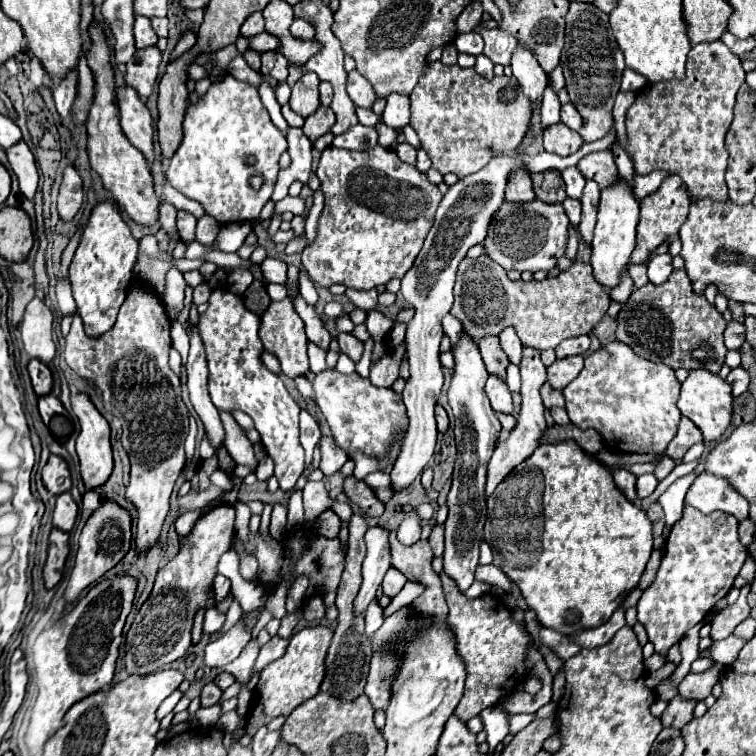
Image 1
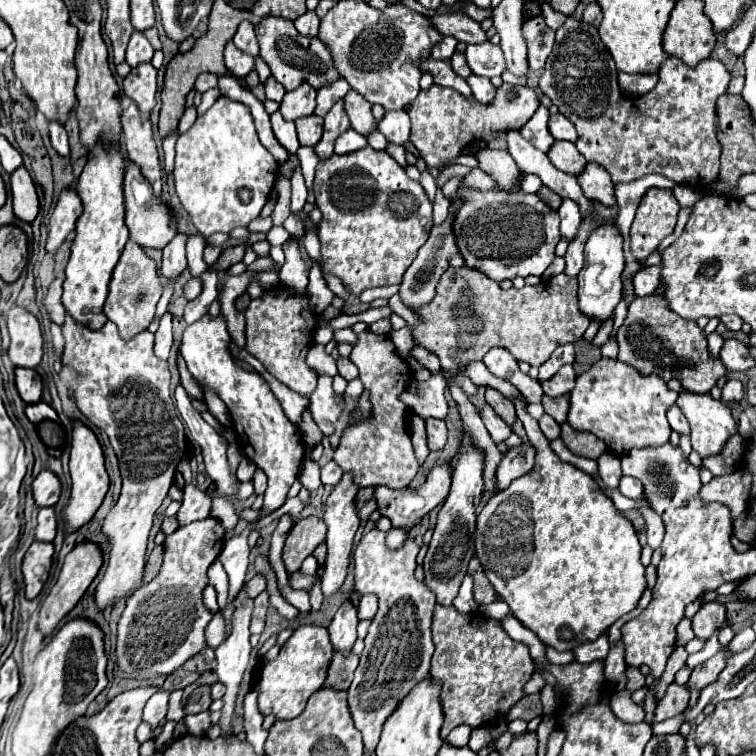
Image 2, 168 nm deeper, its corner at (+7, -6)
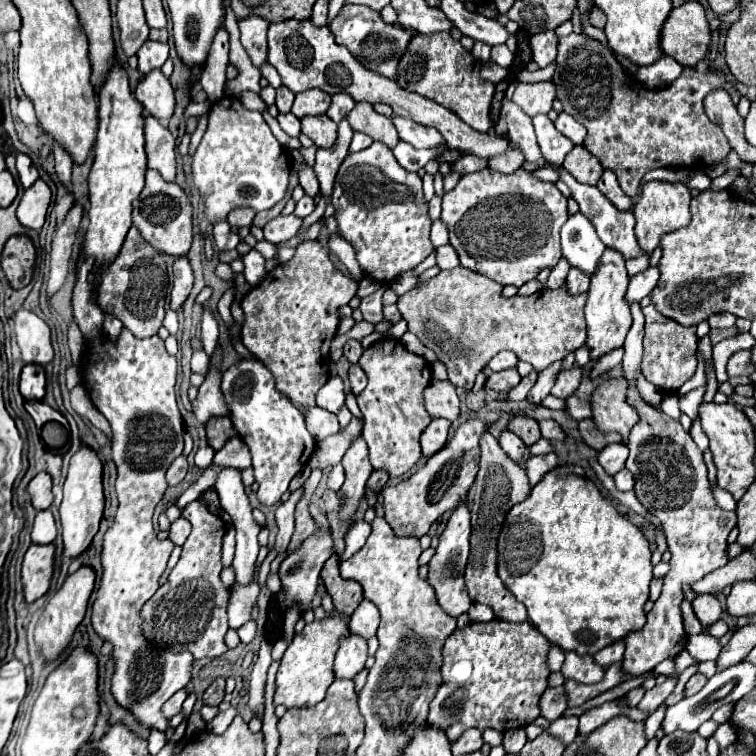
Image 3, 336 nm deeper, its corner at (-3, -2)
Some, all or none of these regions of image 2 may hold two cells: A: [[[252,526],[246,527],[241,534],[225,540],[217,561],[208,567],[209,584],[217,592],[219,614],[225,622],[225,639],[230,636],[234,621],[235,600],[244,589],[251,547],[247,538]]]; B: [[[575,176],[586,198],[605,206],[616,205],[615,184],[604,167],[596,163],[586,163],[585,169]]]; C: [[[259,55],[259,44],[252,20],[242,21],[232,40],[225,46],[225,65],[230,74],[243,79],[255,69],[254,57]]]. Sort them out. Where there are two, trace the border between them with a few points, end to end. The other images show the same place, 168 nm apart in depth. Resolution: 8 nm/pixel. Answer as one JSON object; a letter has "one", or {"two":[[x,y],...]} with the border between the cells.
{"A":{"two":[[217,561],[222,564],[228,578],[227,598],[219,609]]},"B":"one","C":{"two":[[230,41],[240,50],[253,57]]}}

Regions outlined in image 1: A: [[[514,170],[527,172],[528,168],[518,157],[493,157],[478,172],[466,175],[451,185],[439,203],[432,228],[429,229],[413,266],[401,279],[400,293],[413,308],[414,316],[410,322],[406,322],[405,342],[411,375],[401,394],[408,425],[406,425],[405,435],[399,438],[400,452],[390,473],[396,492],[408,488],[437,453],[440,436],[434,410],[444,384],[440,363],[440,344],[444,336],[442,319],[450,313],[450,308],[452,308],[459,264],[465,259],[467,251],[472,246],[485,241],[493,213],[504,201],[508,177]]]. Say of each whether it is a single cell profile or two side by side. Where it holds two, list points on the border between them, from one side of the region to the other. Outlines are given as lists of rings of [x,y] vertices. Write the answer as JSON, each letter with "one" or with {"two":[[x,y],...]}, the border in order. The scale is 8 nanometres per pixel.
{"A":"one"}

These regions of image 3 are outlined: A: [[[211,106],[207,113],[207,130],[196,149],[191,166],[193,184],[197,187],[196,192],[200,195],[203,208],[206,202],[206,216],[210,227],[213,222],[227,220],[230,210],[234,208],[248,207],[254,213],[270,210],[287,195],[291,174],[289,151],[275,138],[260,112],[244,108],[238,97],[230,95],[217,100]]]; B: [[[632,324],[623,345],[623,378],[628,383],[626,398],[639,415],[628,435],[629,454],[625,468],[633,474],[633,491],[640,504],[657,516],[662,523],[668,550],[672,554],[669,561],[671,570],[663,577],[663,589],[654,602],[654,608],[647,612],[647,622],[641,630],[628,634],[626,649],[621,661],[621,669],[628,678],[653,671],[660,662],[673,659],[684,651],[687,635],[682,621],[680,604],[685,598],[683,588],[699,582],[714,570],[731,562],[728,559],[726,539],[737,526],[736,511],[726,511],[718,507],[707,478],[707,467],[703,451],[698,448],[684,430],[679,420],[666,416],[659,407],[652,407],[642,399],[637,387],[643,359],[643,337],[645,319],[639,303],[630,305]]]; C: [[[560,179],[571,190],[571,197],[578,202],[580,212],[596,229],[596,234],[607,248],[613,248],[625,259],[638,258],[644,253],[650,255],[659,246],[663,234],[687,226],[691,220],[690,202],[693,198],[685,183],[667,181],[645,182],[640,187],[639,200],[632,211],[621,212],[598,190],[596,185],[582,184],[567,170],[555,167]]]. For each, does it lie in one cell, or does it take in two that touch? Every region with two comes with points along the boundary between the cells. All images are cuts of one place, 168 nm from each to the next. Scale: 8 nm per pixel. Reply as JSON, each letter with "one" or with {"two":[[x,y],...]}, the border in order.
{"A":"one","B":"one","C":{"two":[[632,211],[634,235],[637,244],[645,252]]}}

